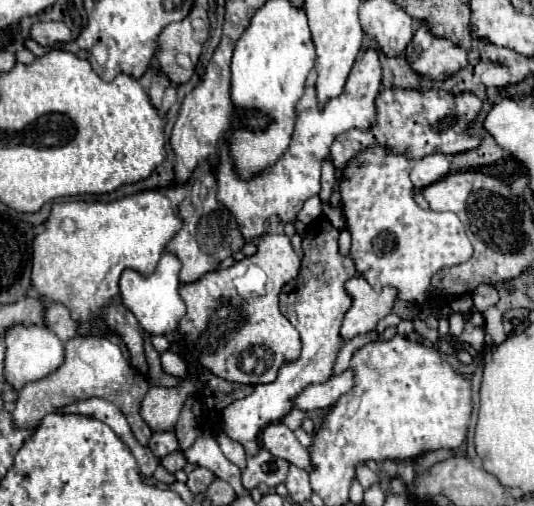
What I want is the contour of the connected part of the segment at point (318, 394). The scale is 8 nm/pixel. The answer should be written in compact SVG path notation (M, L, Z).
M345 370L337 376L331 376L327 382L307 386L303 392L299 392L295 396L293 406L299 408L299 410L329 408L339 400L339 396L343 396L351 388L353 388L353 372Z

